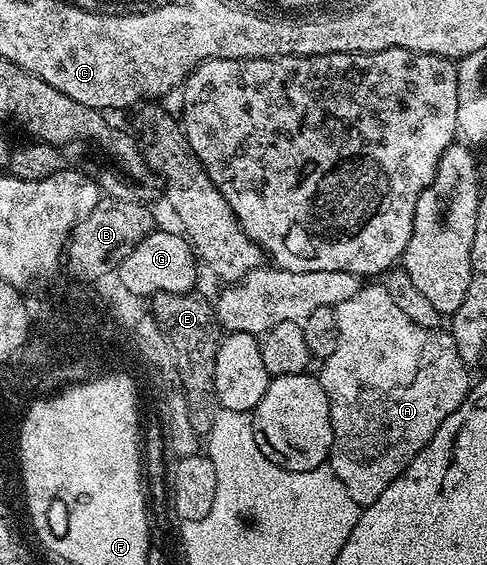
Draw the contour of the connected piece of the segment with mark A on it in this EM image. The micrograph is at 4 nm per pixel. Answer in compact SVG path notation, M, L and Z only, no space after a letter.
M383 285L362 286L355 297L347 297L335 310L339 342L335 345L335 353L323 360L319 370L331 409L333 430L327 465L335 477L343 481L343 489L347 489L351 501L364 509L379 501L379 493L407 469L427 441L435 437L435 429L463 405L471 386L470 368L463 357L459 357L459 349L455 349L455 341L448 330L417 325L391 301L391 293Z

